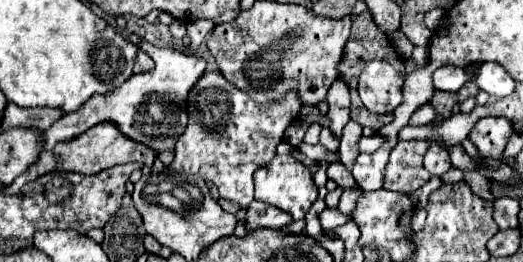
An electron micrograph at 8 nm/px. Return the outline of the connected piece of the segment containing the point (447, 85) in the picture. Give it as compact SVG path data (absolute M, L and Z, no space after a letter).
M442 65L434 71L434 87L444 91L458 91L468 81L464 69L456 65Z

